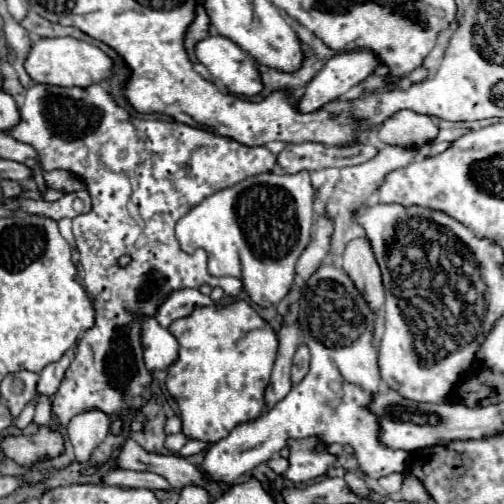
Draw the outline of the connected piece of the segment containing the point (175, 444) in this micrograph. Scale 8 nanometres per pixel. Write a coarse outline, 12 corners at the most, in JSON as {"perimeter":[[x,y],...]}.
{"perimeter":[[184,433],[168,435],[166,449],[172,453],[184,447]]}

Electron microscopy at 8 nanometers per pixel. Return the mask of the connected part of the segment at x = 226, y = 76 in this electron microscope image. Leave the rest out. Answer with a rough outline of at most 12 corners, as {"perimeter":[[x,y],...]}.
{"perimeter":[[222,35],[196,57],[234,95],[264,89],[254,59]]}

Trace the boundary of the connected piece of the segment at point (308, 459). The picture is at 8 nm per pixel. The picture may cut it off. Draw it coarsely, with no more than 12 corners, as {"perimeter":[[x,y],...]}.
{"perimeter":[[318,437],[288,441],[286,477],[306,483],[338,459]]}

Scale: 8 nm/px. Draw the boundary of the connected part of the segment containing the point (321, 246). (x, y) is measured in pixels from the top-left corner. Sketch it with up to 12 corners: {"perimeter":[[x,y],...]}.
{"perimeter":[[316,219],[314,237],[296,263],[306,281],[330,251],[332,219]]}

